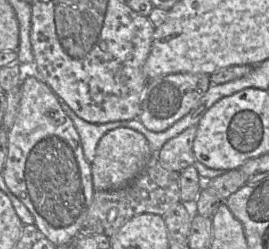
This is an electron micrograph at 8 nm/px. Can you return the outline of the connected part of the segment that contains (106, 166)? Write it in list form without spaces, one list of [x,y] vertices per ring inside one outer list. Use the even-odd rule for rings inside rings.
[[[120,127],[107,132],[99,141],[91,163],[93,187],[98,191],[116,190],[134,180],[155,156],[147,139],[140,132]]]

